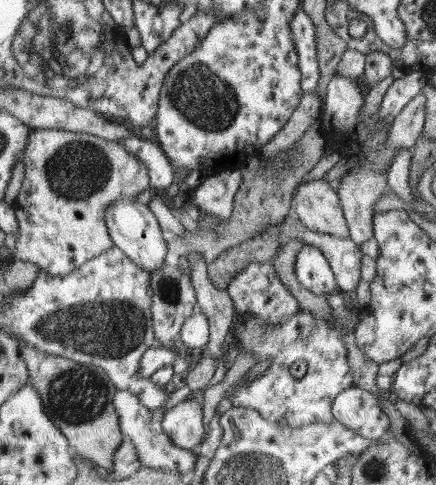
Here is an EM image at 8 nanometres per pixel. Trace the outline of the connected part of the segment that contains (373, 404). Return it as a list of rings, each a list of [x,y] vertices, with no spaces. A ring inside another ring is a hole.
[[[355,388],[345,389],[332,406],[334,420],[339,421],[354,433],[376,441],[390,427],[390,420],[382,411],[378,397],[389,398],[389,395],[375,396],[369,391]]]

